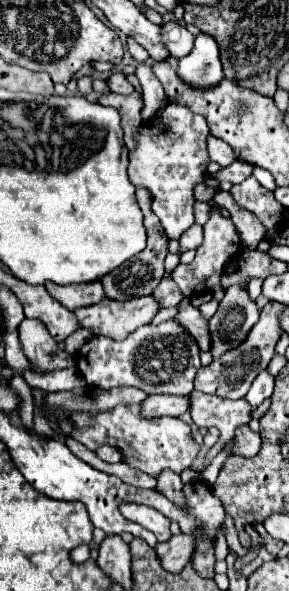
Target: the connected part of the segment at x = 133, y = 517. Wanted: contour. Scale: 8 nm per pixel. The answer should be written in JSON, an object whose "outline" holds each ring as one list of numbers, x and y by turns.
{"outline":[[125,502,121,504,121,514,125,518,129,518,131,522,141,524,143,528,151,530,159,542,167,542,171,538,171,530,169,530,169,518,165,518,161,512,157,512,155,508,149,506,141,506,135,502]]}

